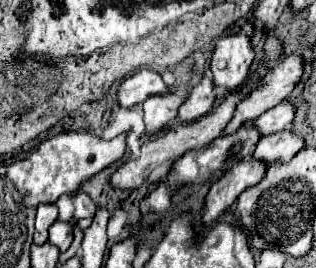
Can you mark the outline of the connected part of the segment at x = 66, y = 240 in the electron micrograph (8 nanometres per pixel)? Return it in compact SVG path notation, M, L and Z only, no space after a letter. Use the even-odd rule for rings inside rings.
M56 220L50 226L50 238L48 238L54 246L60 248L60 252L68 250L68 246L72 244L72 224L70 222L60 222Z

